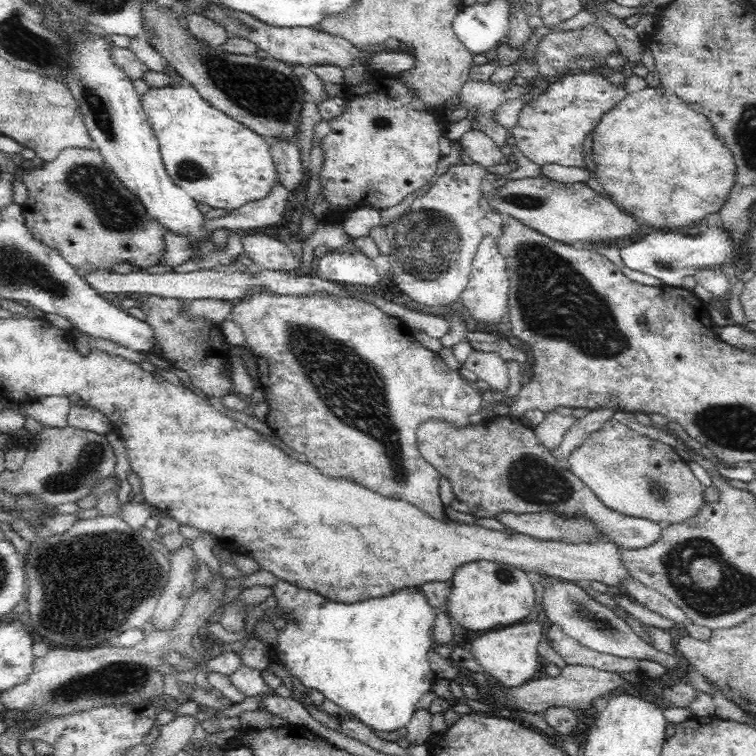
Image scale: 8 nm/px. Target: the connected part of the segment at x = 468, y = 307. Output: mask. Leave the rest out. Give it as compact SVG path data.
M493 235L483 237L472 264L466 290L459 298L459 305L466 312L466 316L478 324L504 326L504 320L509 315L509 300L509 276L505 259L498 253L497 239Z

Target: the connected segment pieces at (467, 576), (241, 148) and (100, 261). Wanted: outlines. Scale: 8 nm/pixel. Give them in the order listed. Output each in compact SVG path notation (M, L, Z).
M472 562L458 567L452 575L452 586L446 595L446 618L452 626L462 630L490 631L496 626L522 622L534 607L534 590L526 574L506 564Z
M181 84L176 87L150 88L142 95L141 103L158 141L163 170L172 184L192 203L206 204L208 208L224 211L228 215L246 204L264 201L278 185L270 145L245 126L207 106L192 87Z
M88 146L86 148L61 148L58 154L49 161L43 162L38 167L32 169L28 174L24 174L20 178L20 183L26 186L26 202L21 205L22 215L26 220L26 225L36 234L38 239L42 239L47 246L52 246L58 250L58 253L70 264L74 270L83 276L83 272L90 268L111 268L115 263L119 261L127 261L132 265L136 265L140 268L148 268L163 263L166 257L166 244L165 244L165 232L167 227L161 224L158 220L149 216L146 208L138 201L138 198L118 179L114 174L114 171L108 167L103 156L99 153L99 150L94 146Z

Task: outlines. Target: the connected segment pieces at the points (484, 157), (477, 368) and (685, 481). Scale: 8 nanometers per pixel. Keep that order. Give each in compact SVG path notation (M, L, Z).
M467 131L461 136L462 146L468 156L484 169L500 164L503 154L500 147L494 144L487 134L482 132Z
M473 349L463 366L466 370L474 372L482 382L486 382L489 390L504 394L510 388L510 374L506 368L506 361L498 353Z
M616 419L609 420L600 430L586 435L582 444L569 452L565 463L569 472L577 476L606 508L626 516L647 518L665 525L693 515L693 512L704 503L702 492L705 487L673 448L638 434Z

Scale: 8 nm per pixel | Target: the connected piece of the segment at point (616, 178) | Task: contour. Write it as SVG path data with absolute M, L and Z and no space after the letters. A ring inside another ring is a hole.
M646 87L643 90L628 93L622 100L619 100L612 108L602 113L599 121L595 124L594 130L590 134L590 144L593 145L592 152L595 160L597 182L604 186L608 198L622 207L626 213L630 213L647 229L677 231L681 227L691 225L703 225L705 217L709 214L718 213L722 204L726 202L730 194L730 186L734 182L733 172L735 169L731 150L716 136L715 128L712 123L702 114L694 112L688 108L670 89L659 87Z

